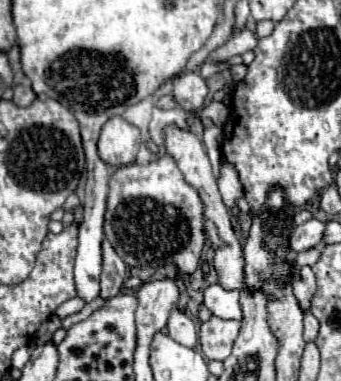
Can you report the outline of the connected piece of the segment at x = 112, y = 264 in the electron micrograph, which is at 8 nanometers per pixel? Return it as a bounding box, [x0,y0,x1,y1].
[102,238,126,298]

